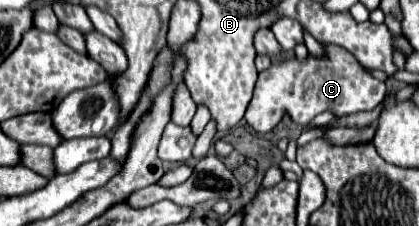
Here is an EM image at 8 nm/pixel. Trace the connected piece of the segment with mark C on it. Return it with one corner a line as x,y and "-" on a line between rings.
323,44
323,58
307,56
305,62
297,58
285,58
259,72
259,80
253,90
253,98
245,112
245,122
255,132
273,130
287,114
295,124
305,126
313,116
321,112
333,112
335,118
349,116
361,110
373,110
385,96
385,84
369,74
355,56
335,44

